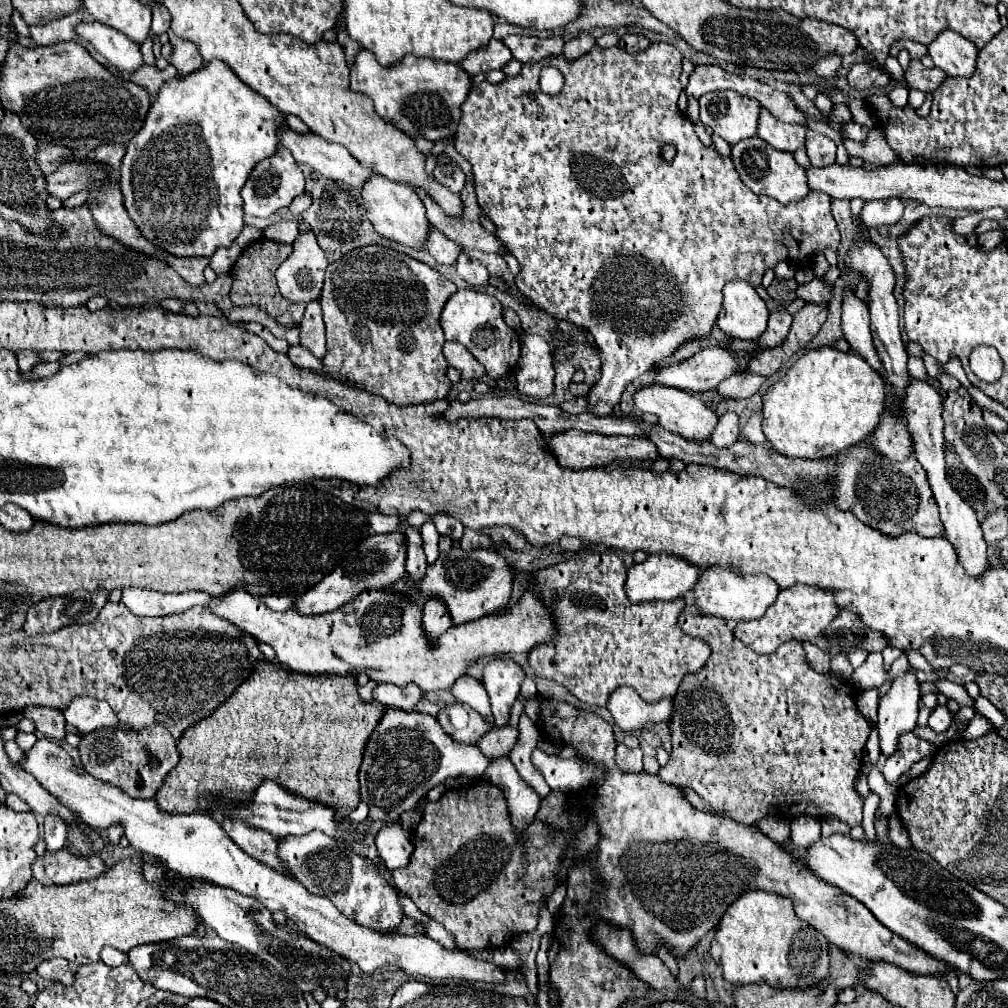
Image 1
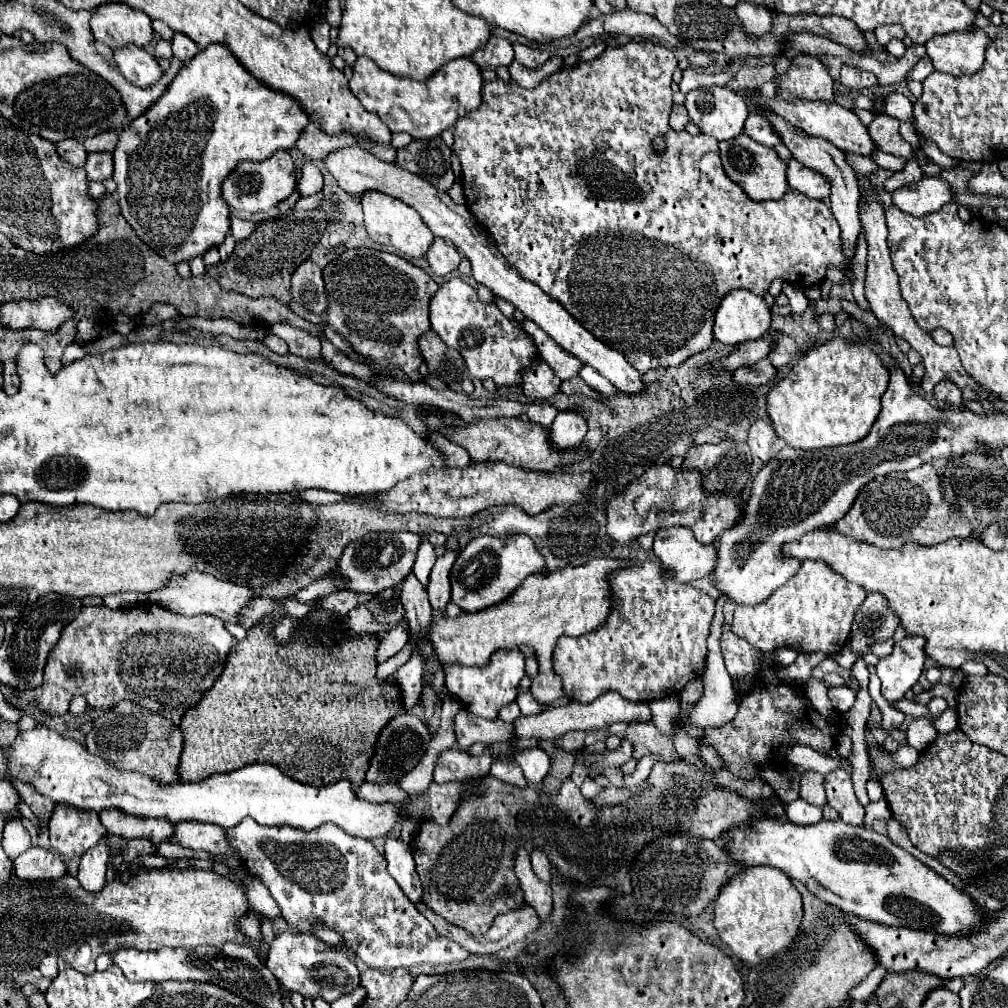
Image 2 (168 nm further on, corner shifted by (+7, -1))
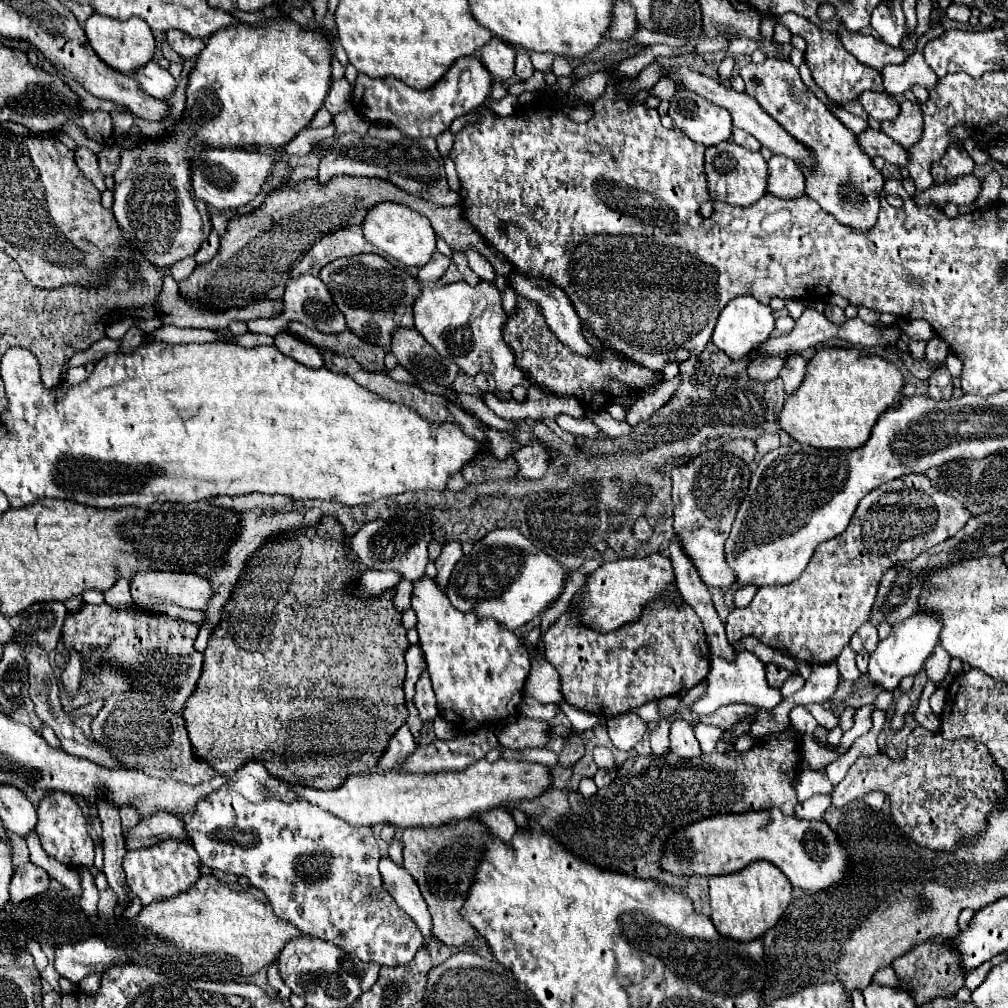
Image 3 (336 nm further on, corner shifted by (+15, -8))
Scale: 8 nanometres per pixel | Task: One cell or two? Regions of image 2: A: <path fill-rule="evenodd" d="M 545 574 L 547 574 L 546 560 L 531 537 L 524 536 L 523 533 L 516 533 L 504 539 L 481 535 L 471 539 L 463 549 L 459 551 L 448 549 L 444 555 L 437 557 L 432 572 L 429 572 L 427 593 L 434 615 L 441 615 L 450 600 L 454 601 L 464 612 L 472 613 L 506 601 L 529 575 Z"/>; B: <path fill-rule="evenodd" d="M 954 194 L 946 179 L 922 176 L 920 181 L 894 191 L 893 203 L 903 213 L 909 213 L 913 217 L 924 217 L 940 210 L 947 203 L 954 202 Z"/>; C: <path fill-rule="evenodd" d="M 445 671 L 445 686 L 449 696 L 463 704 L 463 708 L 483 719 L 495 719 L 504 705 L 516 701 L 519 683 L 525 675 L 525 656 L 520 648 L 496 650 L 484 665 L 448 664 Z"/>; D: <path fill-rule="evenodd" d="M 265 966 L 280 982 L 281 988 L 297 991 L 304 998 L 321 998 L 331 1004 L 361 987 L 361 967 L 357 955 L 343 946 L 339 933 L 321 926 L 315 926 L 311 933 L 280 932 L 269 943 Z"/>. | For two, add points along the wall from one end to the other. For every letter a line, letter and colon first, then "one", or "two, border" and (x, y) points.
A: two, border (459, 551), (449, 573), (451, 599)
B: one
C: one
D: two, border (310, 933), (329, 944), (342, 944)

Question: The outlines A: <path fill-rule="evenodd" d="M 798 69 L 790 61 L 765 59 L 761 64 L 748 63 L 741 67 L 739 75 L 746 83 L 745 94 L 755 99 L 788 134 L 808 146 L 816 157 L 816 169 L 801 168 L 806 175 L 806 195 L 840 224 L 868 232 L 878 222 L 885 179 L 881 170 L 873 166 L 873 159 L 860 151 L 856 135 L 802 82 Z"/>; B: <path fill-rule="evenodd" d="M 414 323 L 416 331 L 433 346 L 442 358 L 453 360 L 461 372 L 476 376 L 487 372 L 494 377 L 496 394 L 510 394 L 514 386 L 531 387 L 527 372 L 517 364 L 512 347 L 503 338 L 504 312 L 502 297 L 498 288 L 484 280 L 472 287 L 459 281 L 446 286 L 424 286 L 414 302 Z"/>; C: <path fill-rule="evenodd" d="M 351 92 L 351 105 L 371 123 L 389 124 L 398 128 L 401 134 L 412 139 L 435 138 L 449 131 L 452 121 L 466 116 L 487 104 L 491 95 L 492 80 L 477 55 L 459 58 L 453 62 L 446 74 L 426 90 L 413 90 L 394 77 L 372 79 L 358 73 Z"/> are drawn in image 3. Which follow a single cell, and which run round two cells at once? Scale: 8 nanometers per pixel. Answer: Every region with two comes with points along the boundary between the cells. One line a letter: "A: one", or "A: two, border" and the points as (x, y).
A: one
B: one
C: one

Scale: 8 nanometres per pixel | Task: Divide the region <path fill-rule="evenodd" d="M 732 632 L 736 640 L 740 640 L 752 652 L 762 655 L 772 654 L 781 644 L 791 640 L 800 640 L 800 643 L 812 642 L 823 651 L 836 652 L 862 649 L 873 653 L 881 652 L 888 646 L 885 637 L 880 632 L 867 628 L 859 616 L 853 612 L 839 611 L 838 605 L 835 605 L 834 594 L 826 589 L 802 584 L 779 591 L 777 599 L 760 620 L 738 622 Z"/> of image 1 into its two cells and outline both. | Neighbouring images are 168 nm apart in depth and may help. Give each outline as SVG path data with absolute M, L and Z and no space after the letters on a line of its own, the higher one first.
M796 584L779 591L777 599L767 608L760 620L738 622L732 632L736 640L740 640L752 652L762 655L772 654L781 644L791 640L800 640L800 643L812 642L821 650L827 651L828 639L825 637L825 631L839 613L834 594L812 585Z
M840 611L825 631L828 650L850 652L862 649L867 653L881 652L888 642L880 632L870 630L853 612Z

